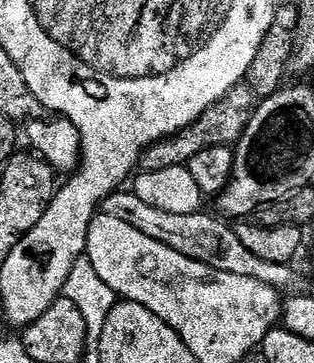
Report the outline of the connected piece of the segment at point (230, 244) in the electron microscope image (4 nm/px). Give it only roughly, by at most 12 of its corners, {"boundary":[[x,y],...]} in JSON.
{"boundary":[[133,191],[103,217],[236,279],[285,291],[290,265],[268,263],[221,216],[160,211]]}

